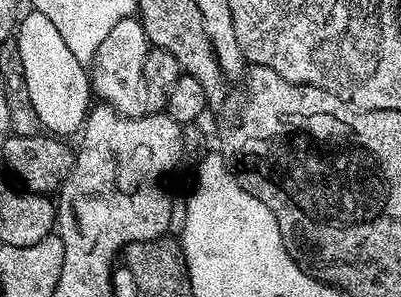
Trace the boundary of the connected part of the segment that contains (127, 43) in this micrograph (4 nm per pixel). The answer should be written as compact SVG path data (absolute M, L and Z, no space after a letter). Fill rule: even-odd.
M125 16L119 24L111 24L104 42L96 50L94 60L88 65L91 93L101 103L114 108L128 120L139 120L147 115L148 97L144 87L144 58L152 45L146 39L141 19Z

